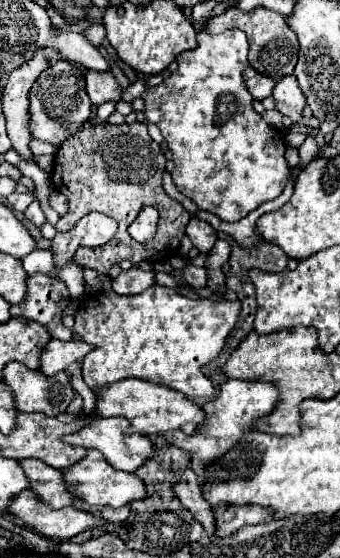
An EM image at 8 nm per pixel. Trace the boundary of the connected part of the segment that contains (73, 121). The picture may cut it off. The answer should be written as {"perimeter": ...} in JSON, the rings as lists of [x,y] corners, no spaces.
{"perimeter":[[[58,60],[52,66],[48,66],[44,74],[46,76],[40,76],[40,80],[34,82],[30,88],[30,96],[28,96],[30,98],[30,108],[28,108],[30,124],[28,124],[28,128],[36,140],[48,142],[58,148],[90,120],[92,102],[84,88],[84,76],[76,64]]]}

